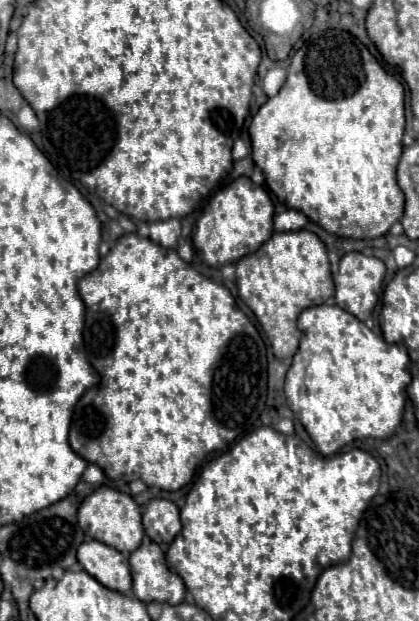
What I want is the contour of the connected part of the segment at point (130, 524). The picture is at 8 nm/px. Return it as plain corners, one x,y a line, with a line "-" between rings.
101,486
97,488
93,494
89,494
81,506
79,506
79,526
95,540
123,552
129,554
133,552
141,540
143,540
143,524
141,524
141,508
137,506
137,502
119,490
113,490
109,486

